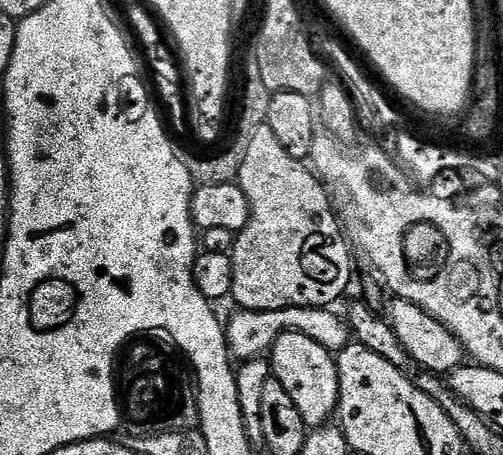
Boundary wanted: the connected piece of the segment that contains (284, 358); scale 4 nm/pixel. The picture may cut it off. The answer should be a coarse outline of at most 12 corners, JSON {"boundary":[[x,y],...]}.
{"boundary":[[301,332],[270,349],[272,375],[302,422],[337,415],[336,356]]}

